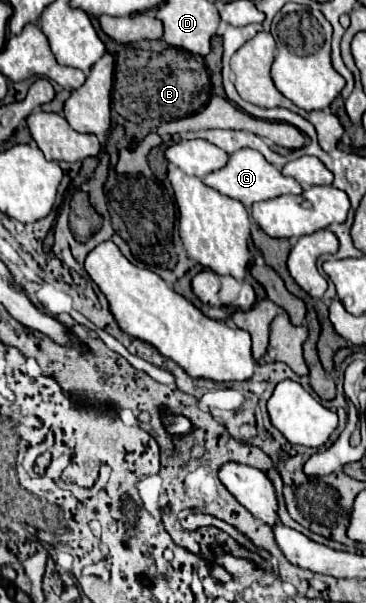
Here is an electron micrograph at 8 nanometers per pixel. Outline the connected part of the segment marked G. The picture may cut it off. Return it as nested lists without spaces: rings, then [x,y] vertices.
[[[247,147],[231,153],[227,165],[205,175],[203,183],[217,189],[219,193],[223,193],[227,197],[241,201],[245,207],[251,207],[251,203],[267,201],[267,199],[273,199],[273,197],[279,197],[279,195],[299,195],[303,191],[301,185],[293,177],[281,175],[281,171],[275,169],[259,151],[253,151],[253,149],[247,149]]]

